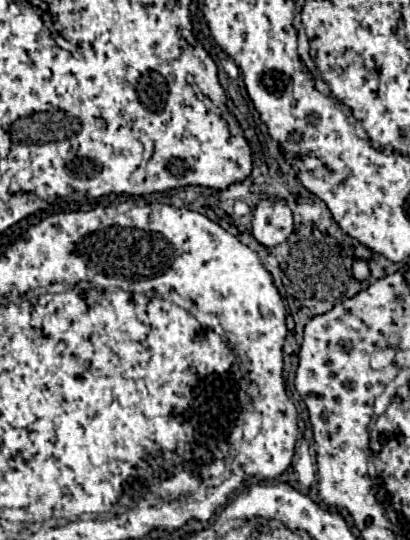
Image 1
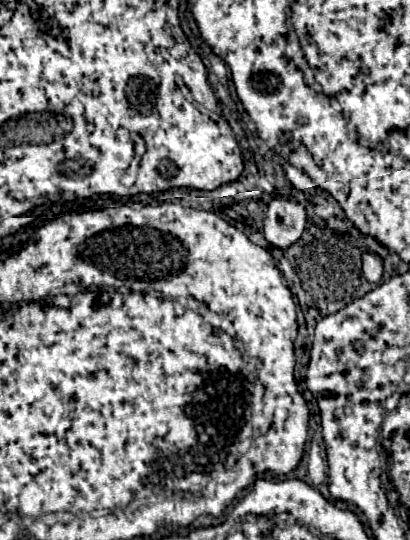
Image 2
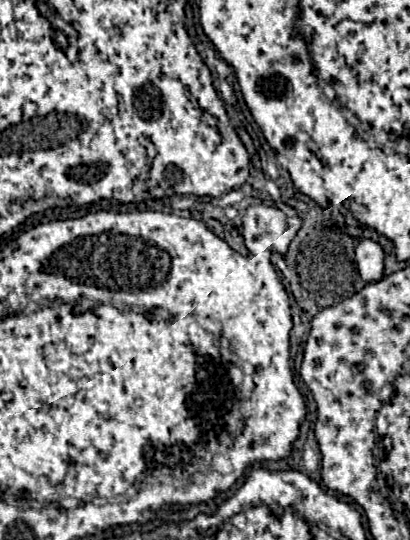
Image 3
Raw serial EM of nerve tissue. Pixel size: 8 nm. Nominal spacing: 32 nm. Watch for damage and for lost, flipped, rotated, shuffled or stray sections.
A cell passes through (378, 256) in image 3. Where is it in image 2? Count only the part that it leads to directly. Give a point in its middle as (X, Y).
(373, 268)

